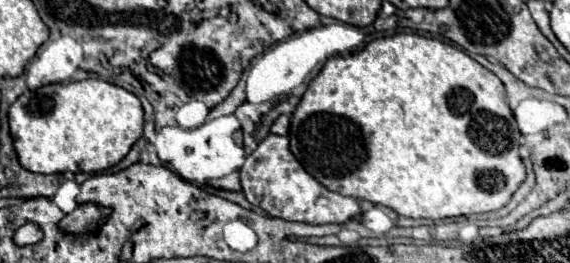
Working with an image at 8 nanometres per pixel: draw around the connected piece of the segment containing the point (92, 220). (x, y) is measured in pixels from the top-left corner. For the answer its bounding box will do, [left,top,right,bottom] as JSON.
[59,203,109,233]

